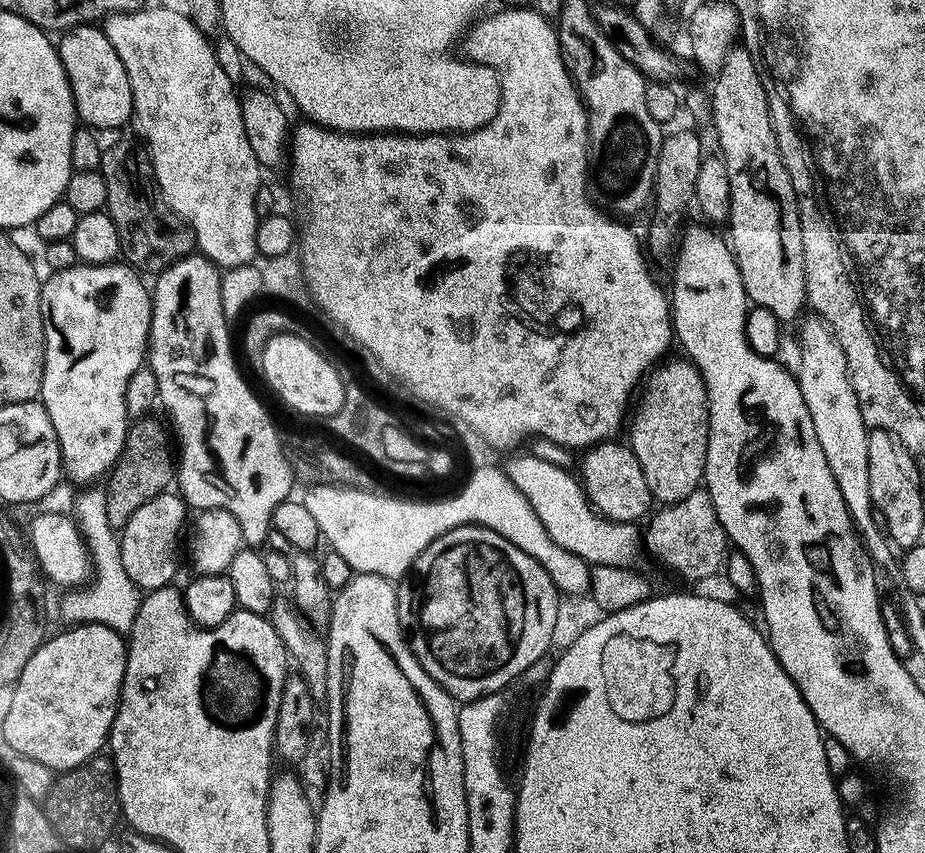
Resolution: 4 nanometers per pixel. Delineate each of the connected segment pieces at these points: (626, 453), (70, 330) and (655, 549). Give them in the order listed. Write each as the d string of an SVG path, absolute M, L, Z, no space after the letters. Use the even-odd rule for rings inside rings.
M615 439L605 440L604 443L594 444L587 449L583 453L584 461L580 464L578 476L583 483L584 493L588 495L588 501L601 516L623 524L640 522L647 514L648 507L653 507L651 490L632 449L627 443L616 443Z
M78 262L72 268L61 272L52 272L43 281L40 289L40 309L42 310L42 322L44 323L44 373L42 374L42 386L38 397L41 404L46 406L46 414L50 414L50 422L54 422L54 434L58 434L58 446L64 463L63 475L68 476L79 486L92 486L103 481L116 464L116 460L122 454L123 444L126 442L130 418L126 414L126 382L130 382L130 374L138 370L145 363L148 350L148 332L152 329L152 298L149 289L144 289L144 284L139 280L137 269L124 262L111 264L86 264Z
M699 486L688 498L663 509L664 524L652 524L643 533L648 548L673 572L684 580L708 580L719 568L723 569L730 551L730 541L718 522L714 502L707 487Z

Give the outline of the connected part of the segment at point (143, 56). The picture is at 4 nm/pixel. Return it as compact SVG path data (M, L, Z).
M145 6L136 12L109 15L103 21L102 27L106 38L110 38L110 46L114 46L114 50L118 50L118 58L122 58L122 66L126 66L126 74L130 78L130 86L132 87L132 111L135 119L137 121L140 119L140 124L144 127L145 134L148 135L148 148L152 151L150 172L155 179L163 203L192 227L192 233L196 236L196 248L207 256L217 268L227 270L241 268L243 264L252 264L258 256L256 250L256 225L258 223L256 191L262 186L262 180L260 180L262 166L254 158L254 150L250 150L250 142L246 142L246 126L242 126L240 96L238 92L235 92L237 89L232 81L226 78L225 71L219 66L209 37L201 33L183 11L175 12L172 8L152 8L152 6Z

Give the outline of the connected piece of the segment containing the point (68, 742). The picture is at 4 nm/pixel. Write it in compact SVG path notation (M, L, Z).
M73 623L64 629L66 629L65 632L60 632L57 636L49 635L44 643L38 646L38 650L34 650L30 662L26 662L26 670L22 670L22 674L16 679L15 685L11 689L10 695L12 697L9 698L8 709L4 712L4 740L13 748L12 752L17 756L25 756L34 762L40 762L42 766L53 769L60 774L70 768L87 763L105 747L108 734L112 730L112 723L116 717L116 706L120 703L120 687L124 681L124 671L128 661L128 645L125 637L111 629L110 626Z

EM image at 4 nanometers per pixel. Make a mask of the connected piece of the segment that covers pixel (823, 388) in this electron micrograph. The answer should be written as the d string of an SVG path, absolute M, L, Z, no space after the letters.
M810 316L810 319L806 320L807 318L803 321L805 324L800 332L800 370L796 372L799 389L802 390L803 401L806 402L811 421L814 422L819 446L822 447L830 472L838 483L860 543L864 545L873 565L883 570L891 566L894 548L886 533L878 530L873 521L874 505L870 494L867 453L870 430L862 418L861 407L858 406L858 398L850 382L848 363L841 344L819 317Z

